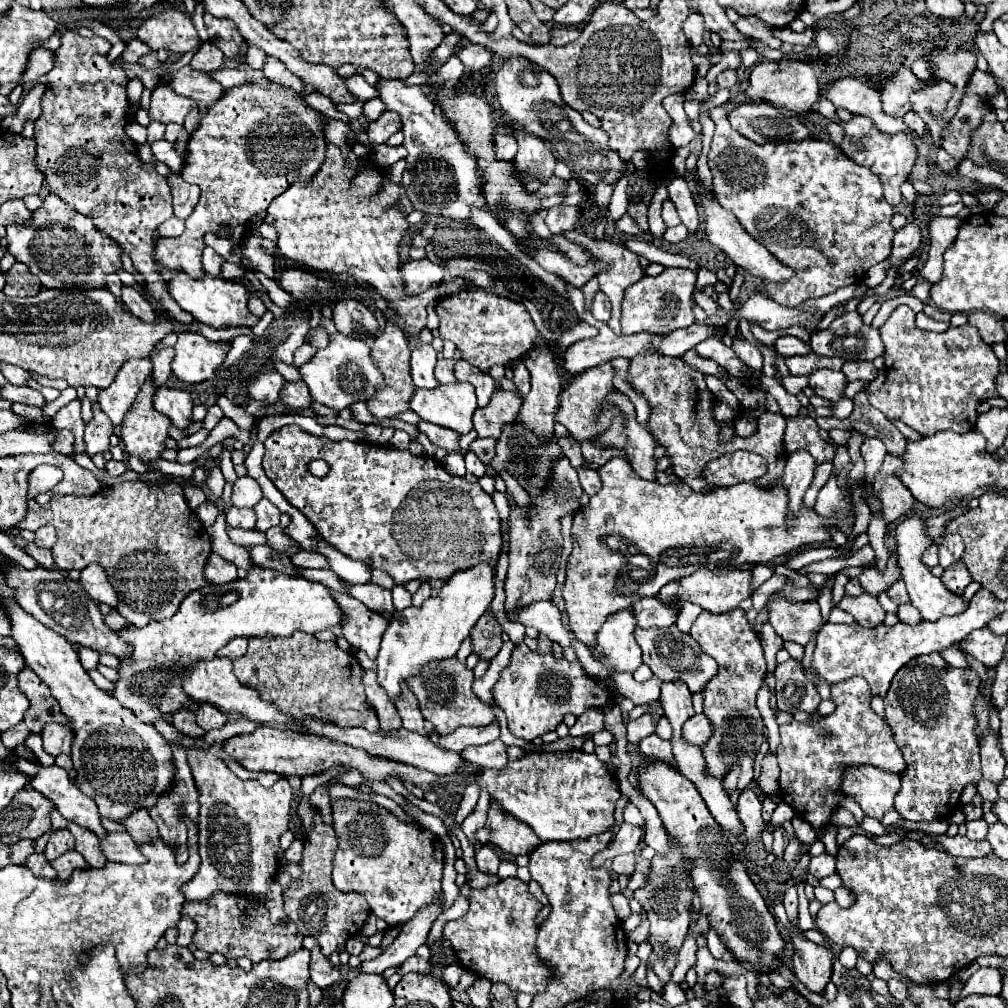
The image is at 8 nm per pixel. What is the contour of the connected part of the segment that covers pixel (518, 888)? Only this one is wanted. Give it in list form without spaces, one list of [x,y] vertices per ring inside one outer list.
[[[508,877],[484,889],[472,889],[468,913],[456,921],[448,921],[444,935],[452,941],[460,965],[466,969],[490,981],[504,981],[514,991],[538,995],[544,991],[544,983],[548,983],[548,967],[536,955],[536,917],[540,909],[542,903],[528,893],[526,883],[518,877]]]

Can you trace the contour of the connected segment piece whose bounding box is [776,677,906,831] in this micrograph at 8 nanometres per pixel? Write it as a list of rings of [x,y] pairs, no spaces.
[[[852,677],[832,685],[832,701],[836,703],[834,713],[822,717],[820,721],[806,721],[806,723],[792,721],[780,727],[782,743],[776,753],[778,767],[780,767],[780,795],[784,803],[788,803],[796,811],[798,817],[802,817],[814,827],[814,831],[822,831],[828,825],[832,825],[832,815],[836,813],[840,803],[848,797],[842,793],[842,787],[840,787],[844,769],[856,767],[856,765],[872,765],[872,767],[878,767],[880,771],[898,773],[898,775],[904,773],[906,763],[904,763],[904,757],[900,755],[896,741],[892,739],[892,729],[884,717],[872,711],[870,697],[872,697],[872,691],[868,691],[868,681],[860,677]]]

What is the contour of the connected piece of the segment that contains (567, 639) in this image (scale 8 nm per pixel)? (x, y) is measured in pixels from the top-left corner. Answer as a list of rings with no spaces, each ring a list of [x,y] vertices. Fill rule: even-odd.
[[[552,601],[532,603],[532,605],[524,607],[512,621],[518,621],[518,623],[538,629],[542,635],[560,643],[562,647],[570,647],[572,641],[578,641],[578,637],[570,629],[570,625],[566,625],[562,621],[562,613]]]

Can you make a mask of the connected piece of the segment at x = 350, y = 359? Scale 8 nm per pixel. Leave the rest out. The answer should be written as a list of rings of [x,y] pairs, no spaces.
[[[342,333],[330,335],[330,345],[326,349],[318,349],[318,353],[300,367],[300,373],[312,399],[334,411],[342,411],[356,401],[368,401],[376,393],[376,387],[384,387],[384,375],[372,363],[370,347],[364,341],[350,339]]]

